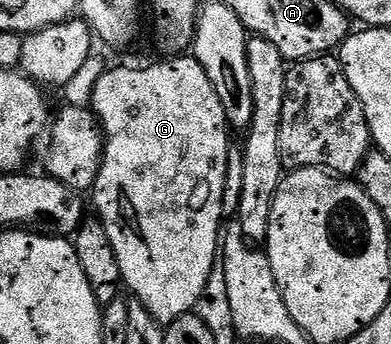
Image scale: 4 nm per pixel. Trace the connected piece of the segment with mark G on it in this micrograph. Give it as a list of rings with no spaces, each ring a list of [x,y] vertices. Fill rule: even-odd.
[[[180,54],[174,58],[160,59],[160,64],[151,64],[148,68],[115,68],[112,72],[107,72],[95,84],[95,89],[91,92],[90,107],[93,109],[96,116],[99,117],[99,125],[103,128],[103,165],[97,174],[97,182],[93,189],[93,197],[95,196],[95,208],[97,211],[97,219],[105,226],[105,234],[109,234],[109,242],[113,246],[113,254],[117,254],[117,266],[121,266],[121,274],[123,275],[122,283],[131,292],[135,292],[134,299],[138,303],[143,304],[149,314],[153,314],[153,318],[157,323],[164,326],[172,324],[177,318],[188,315],[196,307],[198,300],[201,298],[202,291],[205,290],[206,283],[209,282],[209,276],[214,268],[214,256],[218,253],[218,230],[224,223],[222,214],[222,195],[225,193],[226,168],[227,168],[227,149],[229,140],[227,140],[227,132],[229,133],[229,125],[225,118],[225,106],[221,106],[221,98],[217,98],[217,90],[213,90],[213,82],[209,82],[209,74],[205,74],[202,66],[196,62],[190,55]]]

